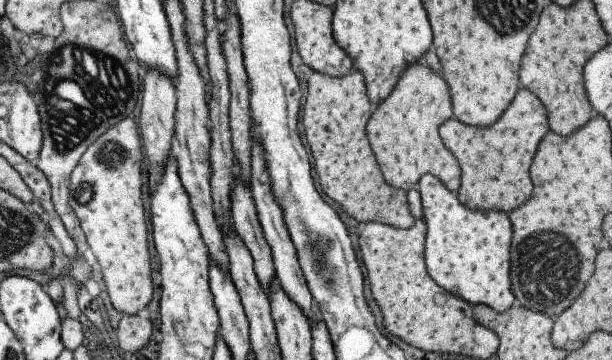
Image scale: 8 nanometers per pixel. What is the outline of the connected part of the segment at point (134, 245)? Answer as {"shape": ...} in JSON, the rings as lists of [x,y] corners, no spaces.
{"shape":[[[123,119],[85,149],[69,175],[67,205],[77,217],[87,246],[99,264],[113,309],[124,315],[136,315],[145,308],[152,292],[140,191],[144,159],[140,139],[133,120]]]}

